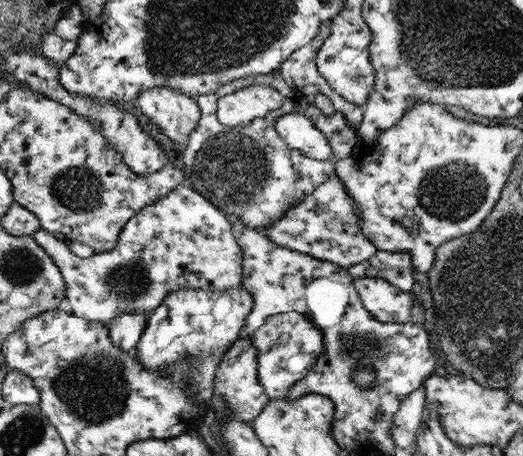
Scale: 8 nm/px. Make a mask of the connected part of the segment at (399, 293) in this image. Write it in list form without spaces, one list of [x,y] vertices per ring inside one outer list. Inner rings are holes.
[[[353,278],[364,306],[385,323],[409,321],[413,308],[412,294],[381,278]]]

